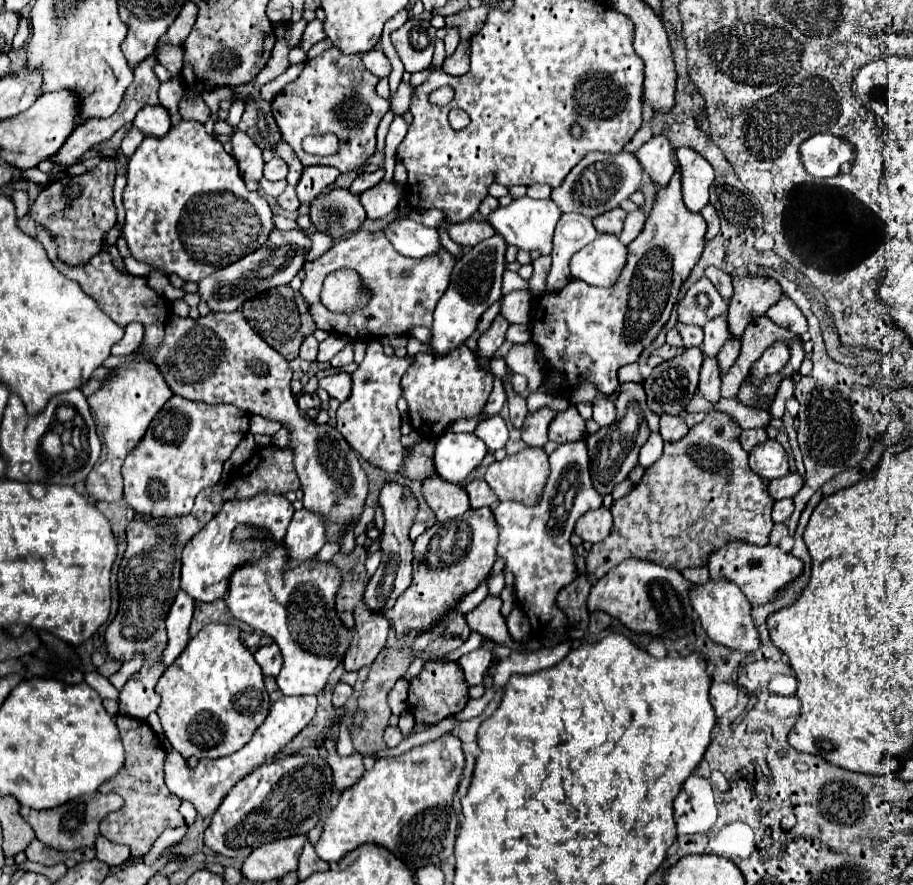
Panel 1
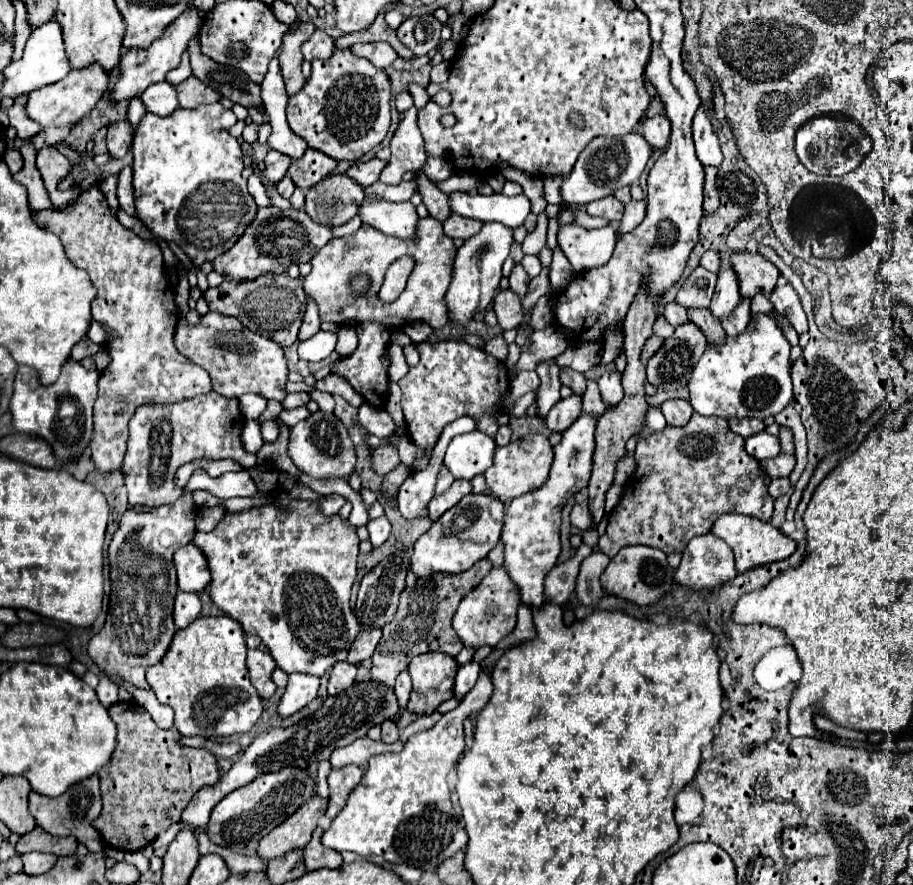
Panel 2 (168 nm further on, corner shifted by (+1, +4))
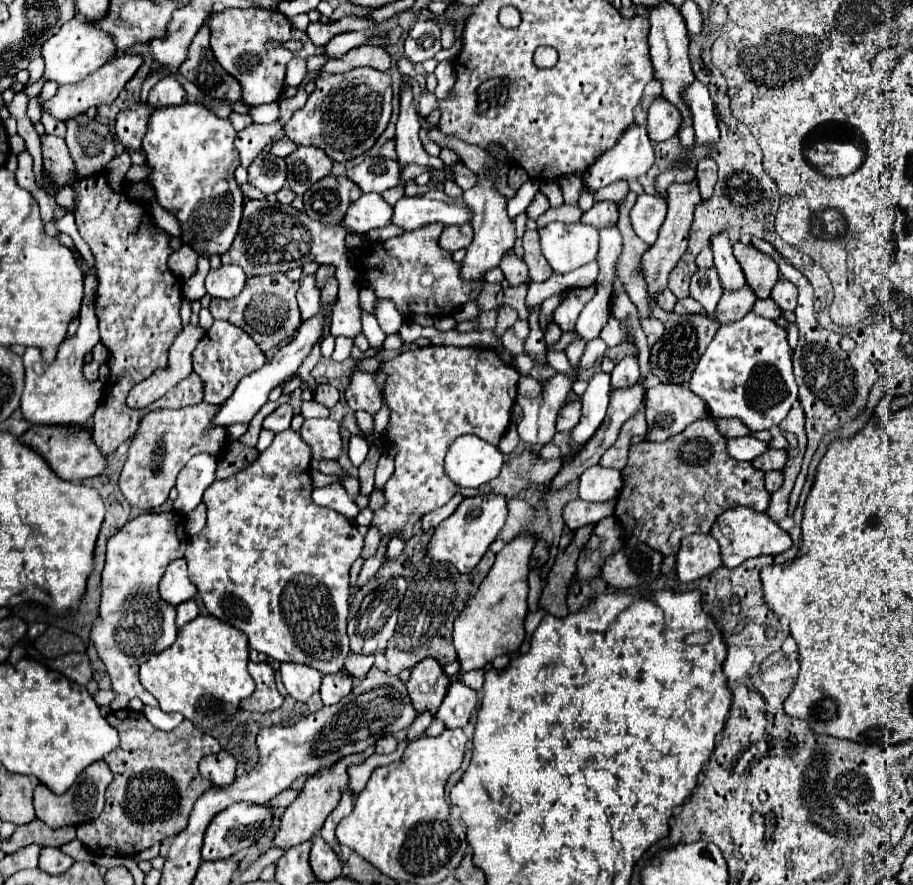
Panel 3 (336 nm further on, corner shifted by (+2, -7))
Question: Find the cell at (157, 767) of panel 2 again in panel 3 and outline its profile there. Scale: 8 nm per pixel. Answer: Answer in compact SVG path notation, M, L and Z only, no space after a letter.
M120 709L120 711L110 711L106 721L120 735L120 745L106 755L106 763L114 771L114 781L106 789L106 805L102 815L98 815L90 823L78 825L76 831L78 831L78 839L86 845L86 849L92 855L128 857L152 847L154 843L162 843L166 837L178 835L180 831L186 829L196 799L212 787L210 781L200 777L198 763L204 755L220 751L220 743L212 735L196 729L188 719L184 719L172 731L160 731L144 717L144 713L132 709Z

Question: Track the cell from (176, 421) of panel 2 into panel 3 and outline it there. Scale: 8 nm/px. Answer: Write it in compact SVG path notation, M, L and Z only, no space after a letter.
M202 401L198 405L180 409L156 409L142 417L120 475L120 491L130 505L140 507L142 511L158 509L168 499L180 469L190 461L192 455L210 453L222 457L226 451L226 429L210 427L214 411L218 411L216 405Z

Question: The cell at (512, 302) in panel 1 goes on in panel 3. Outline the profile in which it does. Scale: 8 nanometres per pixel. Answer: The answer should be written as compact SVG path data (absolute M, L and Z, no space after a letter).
M514 249L506 251L506 255L500 261L500 269L504 271L504 277L508 279L510 285L518 285L528 281L528 267L526 263L514 253Z

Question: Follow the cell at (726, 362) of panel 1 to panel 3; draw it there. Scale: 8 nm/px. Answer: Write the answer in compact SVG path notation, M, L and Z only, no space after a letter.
M748 285L734 289L734 291L726 291L722 295L714 315L720 323L730 323L734 319L742 319L742 315L752 311L754 301L756 301L756 295Z

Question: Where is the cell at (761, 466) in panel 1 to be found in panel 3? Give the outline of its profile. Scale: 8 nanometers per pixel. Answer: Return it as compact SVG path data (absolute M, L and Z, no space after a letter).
M746 435L746 437L738 437L738 439L730 439L726 443L728 455L738 459L738 461L752 461L754 455L760 455L762 451L766 451L766 443Z

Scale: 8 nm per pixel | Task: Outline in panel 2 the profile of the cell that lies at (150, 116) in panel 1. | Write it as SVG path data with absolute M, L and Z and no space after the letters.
M167 82L151 84L151 88L147 88L147 92L143 92L141 102L143 102L147 112L151 112L155 116L161 116L161 118L171 116L179 106L175 86L167 84Z

